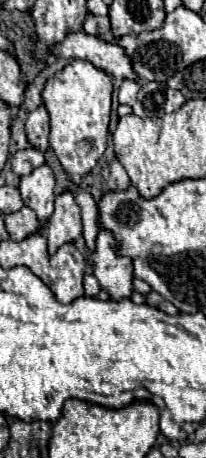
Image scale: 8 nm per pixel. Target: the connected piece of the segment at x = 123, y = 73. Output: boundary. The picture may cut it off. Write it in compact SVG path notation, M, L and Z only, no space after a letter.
M84 31L68 33L68 37L60 43L56 43L50 51L58 59L90 61L94 67L102 69L104 73L108 73L112 77L140 81L140 77L136 77L136 73L132 69L132 63L128 61L128 55L124 53L124 49L120 45L106 43Z

